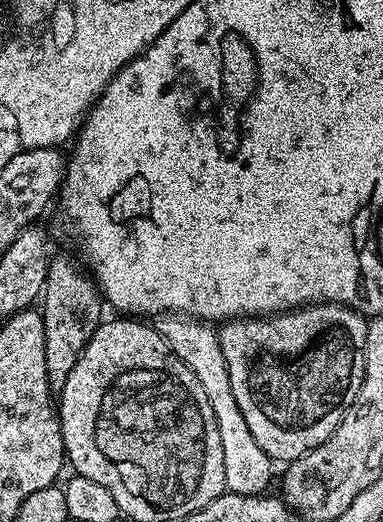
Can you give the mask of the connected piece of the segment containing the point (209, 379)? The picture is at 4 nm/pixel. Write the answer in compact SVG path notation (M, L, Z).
M171 312L159 315L154 325L158 336L166 340L174 356L178 356L178 360L182 360L182 364L194 372L198 384L202 384L202 392L206 392L206 400L210 400L210 408L214 408L214 420L218 420L218 436L222 436L225 491L230 494L263 495L272 476L274 463L266 456L266 452L262 452L262 448L258 448L258 440L250 436L250 428L246 428L246 420L234 400L234 392L230 392L230 380L217 331L209 323Z

